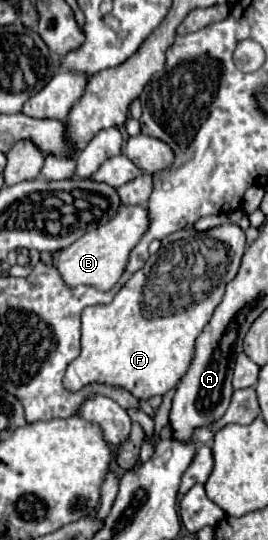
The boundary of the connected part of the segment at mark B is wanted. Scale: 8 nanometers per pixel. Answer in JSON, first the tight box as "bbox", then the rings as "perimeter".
{"bbox":[54,205,150,291],"perimeter":[[[122,205],[118,215],[110,219],[106,225],[100,225],[98,229],[88,231],[70,247],[60,249],[54,257],[54,265],[62,273],[68,287],[94,285],[100,291],[108,291],[120,279],[122,271],[126,269],[126,259],[130,257],[130,251],[136,247],[138,239],[142,239],[148,227],[150,227],[150,217],[146,211],[146,205],[138,205],[138,207]]]}

